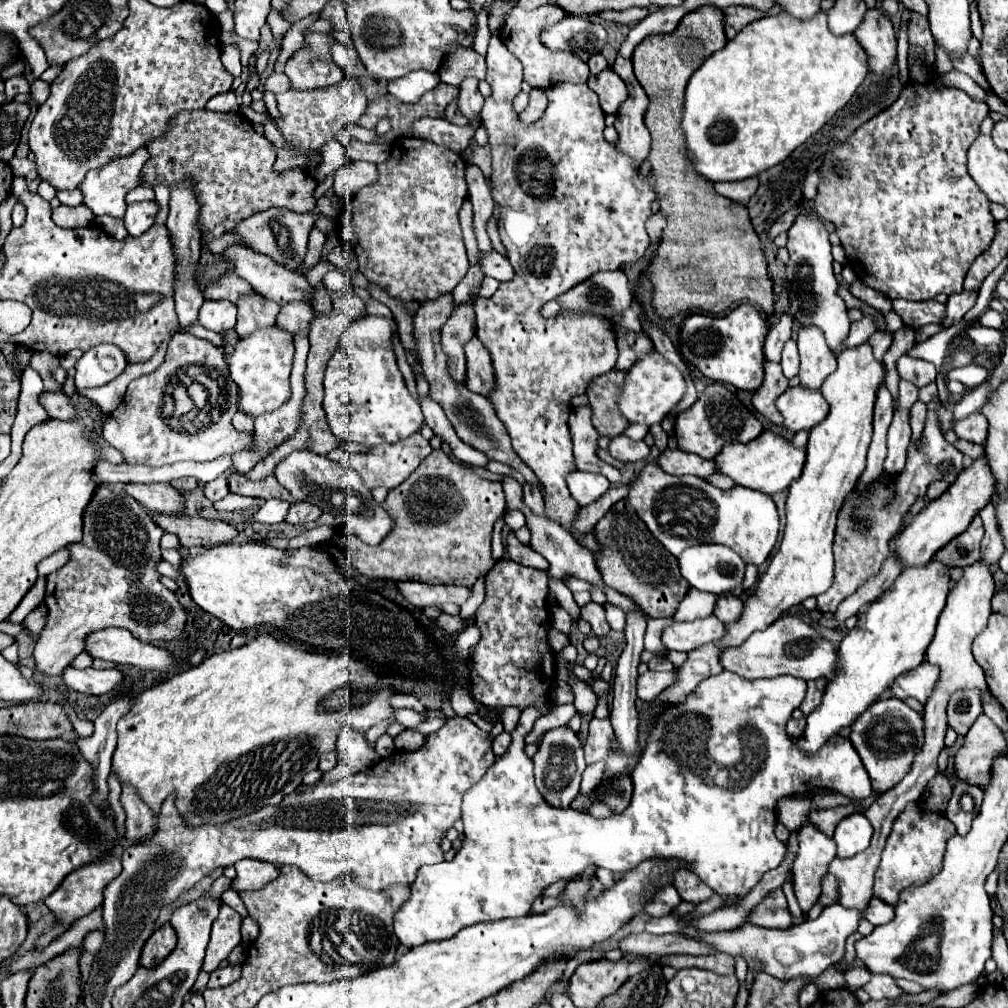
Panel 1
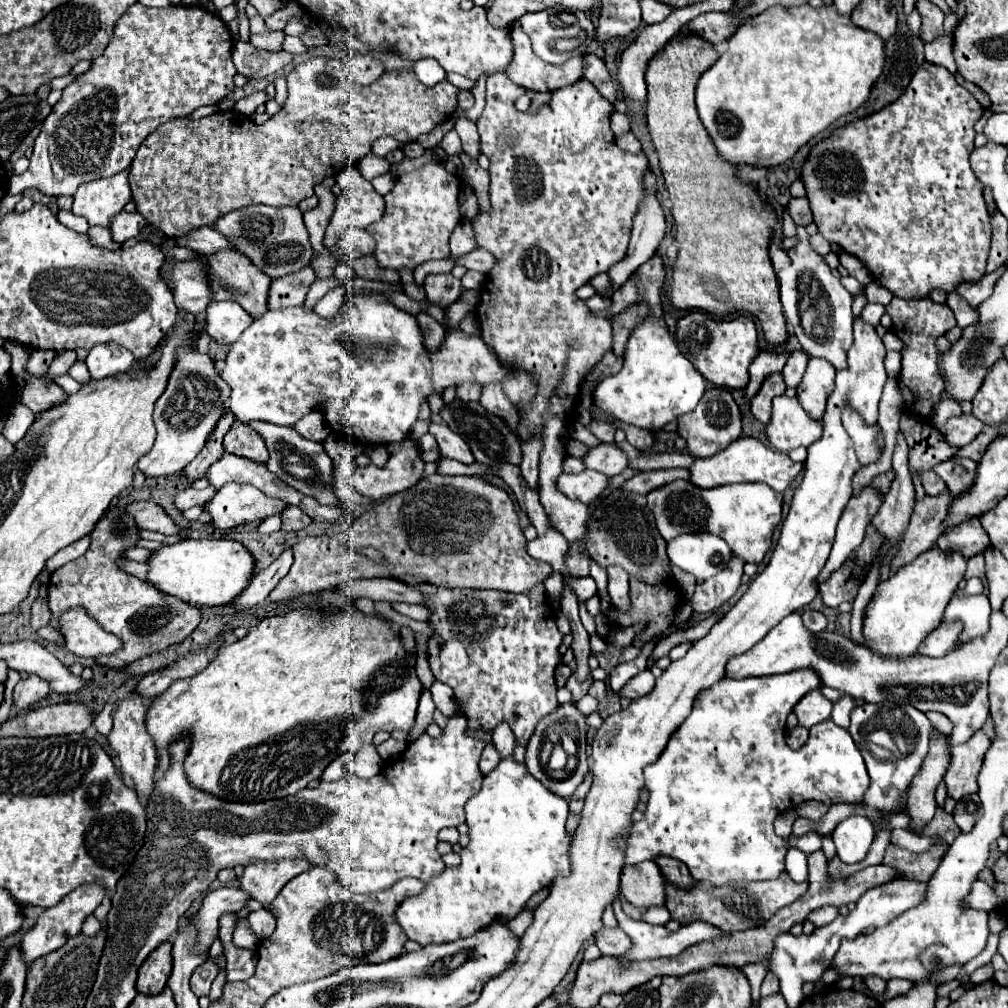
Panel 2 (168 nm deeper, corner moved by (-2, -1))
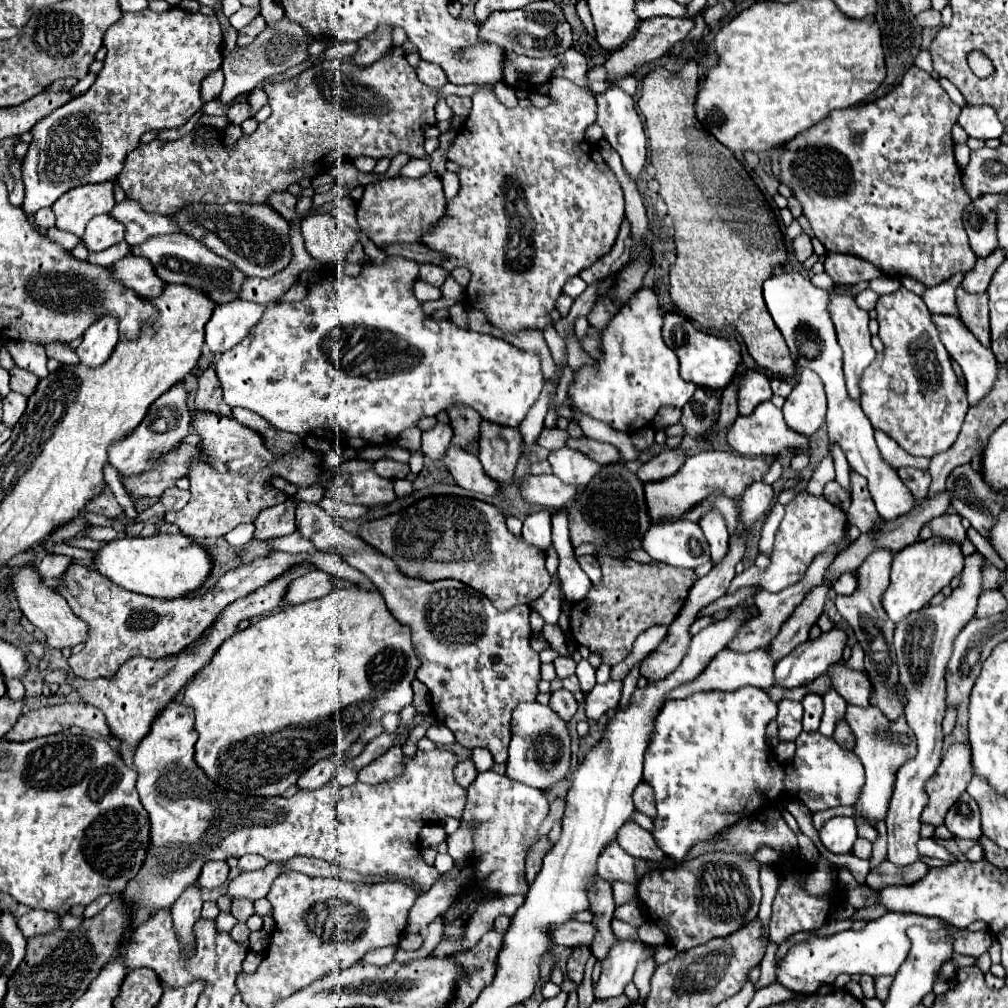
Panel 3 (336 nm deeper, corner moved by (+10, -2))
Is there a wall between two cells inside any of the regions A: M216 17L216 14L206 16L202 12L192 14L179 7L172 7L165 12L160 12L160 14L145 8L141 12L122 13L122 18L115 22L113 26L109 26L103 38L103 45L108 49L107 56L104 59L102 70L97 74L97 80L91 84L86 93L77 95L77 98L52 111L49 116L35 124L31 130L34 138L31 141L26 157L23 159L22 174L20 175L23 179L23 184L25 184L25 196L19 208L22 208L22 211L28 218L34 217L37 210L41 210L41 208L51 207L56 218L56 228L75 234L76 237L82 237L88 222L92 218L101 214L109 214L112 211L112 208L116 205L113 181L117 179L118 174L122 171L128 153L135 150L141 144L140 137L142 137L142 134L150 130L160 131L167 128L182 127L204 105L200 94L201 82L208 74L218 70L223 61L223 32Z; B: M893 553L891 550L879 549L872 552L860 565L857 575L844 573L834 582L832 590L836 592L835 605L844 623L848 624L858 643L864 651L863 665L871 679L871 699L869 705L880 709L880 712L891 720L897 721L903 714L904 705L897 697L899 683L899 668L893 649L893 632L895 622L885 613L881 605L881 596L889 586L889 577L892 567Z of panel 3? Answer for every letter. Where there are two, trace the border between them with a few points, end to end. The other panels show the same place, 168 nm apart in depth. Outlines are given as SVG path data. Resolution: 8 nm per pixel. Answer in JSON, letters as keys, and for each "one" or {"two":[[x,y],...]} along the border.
{"A":{"two":[[112,181],[83,183],[72,187],[51,207]]},"B":{"two":[[857,575],[857,583],[853,592],[837,595]]}}

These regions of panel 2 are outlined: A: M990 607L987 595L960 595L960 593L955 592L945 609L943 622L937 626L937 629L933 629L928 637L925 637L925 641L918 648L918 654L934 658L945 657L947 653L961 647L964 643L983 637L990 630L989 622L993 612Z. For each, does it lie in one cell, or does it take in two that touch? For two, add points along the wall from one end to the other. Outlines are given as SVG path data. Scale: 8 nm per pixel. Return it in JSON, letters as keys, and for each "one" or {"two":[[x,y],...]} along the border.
{"A":{"two":[[943,622],[958,620],[962,626],[953,648]]}}

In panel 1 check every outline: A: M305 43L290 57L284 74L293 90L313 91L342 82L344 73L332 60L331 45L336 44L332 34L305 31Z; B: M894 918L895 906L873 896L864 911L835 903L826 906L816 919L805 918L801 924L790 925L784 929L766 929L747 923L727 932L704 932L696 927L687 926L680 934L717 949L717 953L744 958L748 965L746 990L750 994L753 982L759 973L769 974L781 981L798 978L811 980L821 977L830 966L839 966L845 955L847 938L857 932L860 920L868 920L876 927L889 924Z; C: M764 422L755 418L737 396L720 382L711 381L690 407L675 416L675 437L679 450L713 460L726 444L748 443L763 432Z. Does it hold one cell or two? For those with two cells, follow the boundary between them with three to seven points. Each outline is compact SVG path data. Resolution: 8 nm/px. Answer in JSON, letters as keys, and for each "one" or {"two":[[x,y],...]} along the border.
{"A":"one","B":"one","C":"one"}

